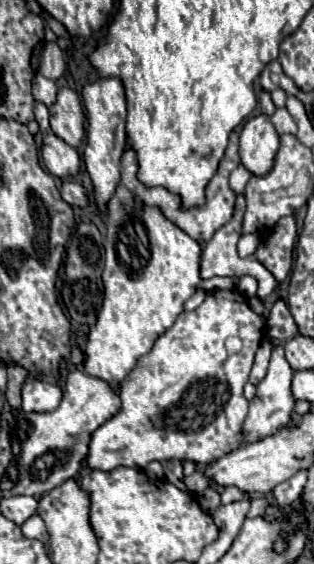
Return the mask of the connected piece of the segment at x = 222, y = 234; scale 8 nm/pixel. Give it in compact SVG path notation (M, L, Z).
M240 195L236 199L236 213L232 217L230 223L226 223L222 229L218 229L214 233L214 237L206 243L204 251L202 251L202 261L200 261L200 277L202 279L212 279L212 277L240 277L240 275L252 275L258 279L258 289L256 296L260 299L266 299L274 289L276 289L276 281L272 277L272 273L262 265L258 263L256 259L240 259L238 257L238 251L236 251L236 243L240 239L240 233L242 233L242 217L244 217L244 211L246 211L246 201L244 201L244 195Z

